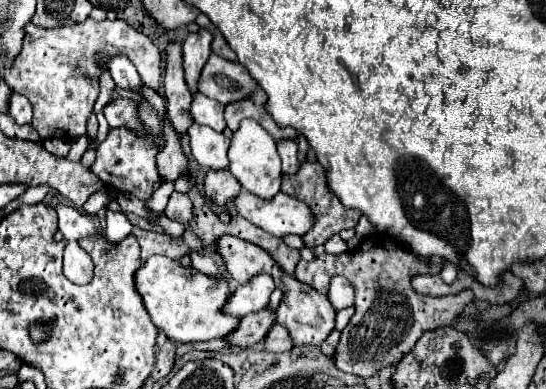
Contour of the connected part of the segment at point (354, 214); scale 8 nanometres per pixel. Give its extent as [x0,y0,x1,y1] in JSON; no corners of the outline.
[281,163,363,247]

